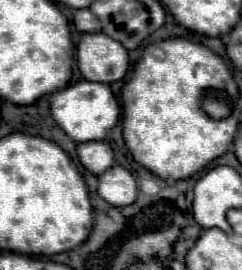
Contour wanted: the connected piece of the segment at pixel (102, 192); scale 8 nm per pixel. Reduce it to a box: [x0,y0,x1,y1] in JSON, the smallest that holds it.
[98,165,136,207]

